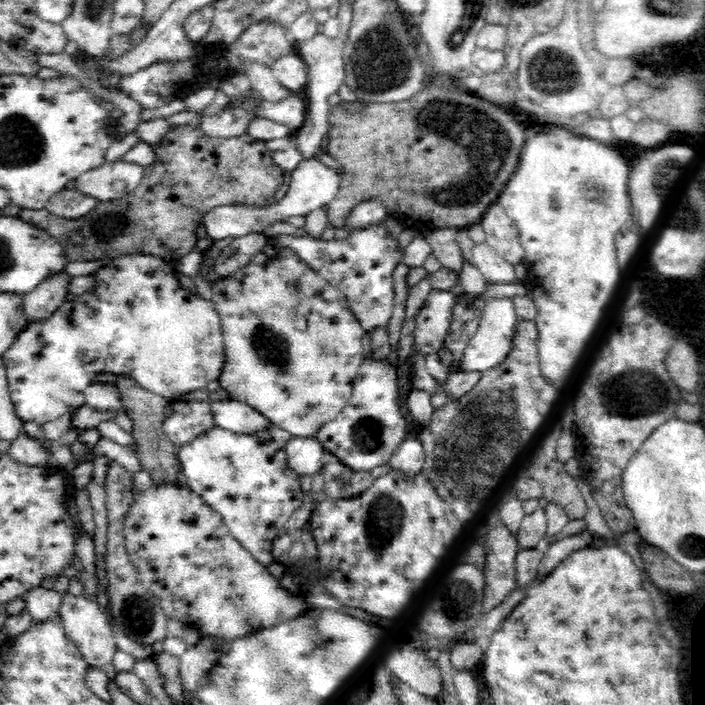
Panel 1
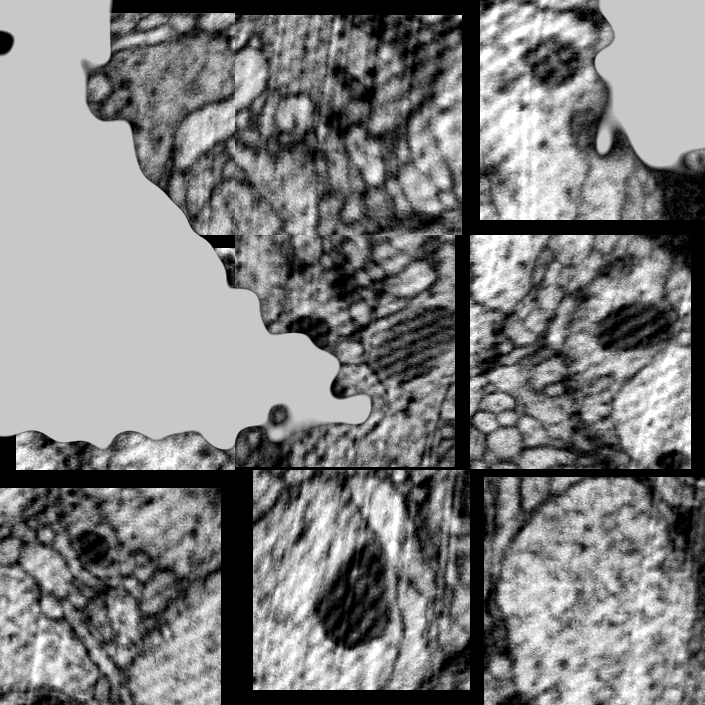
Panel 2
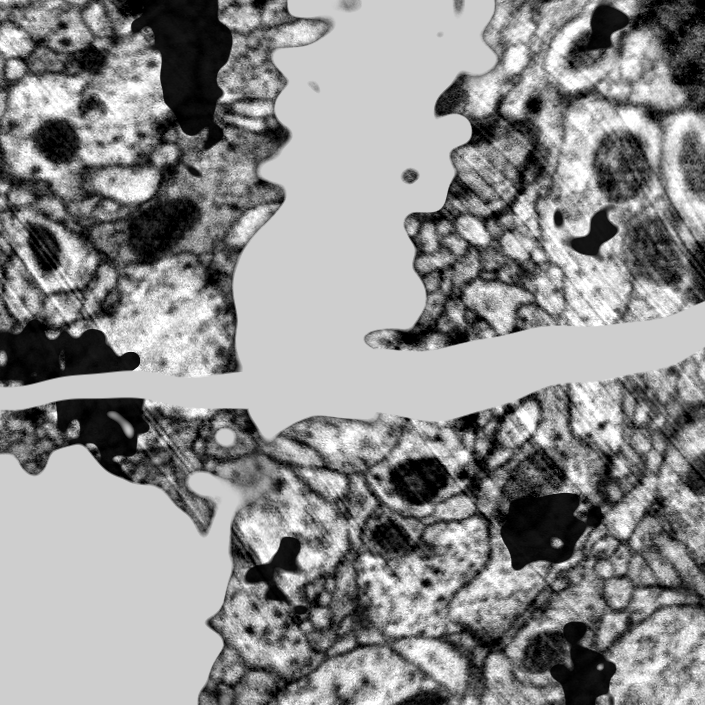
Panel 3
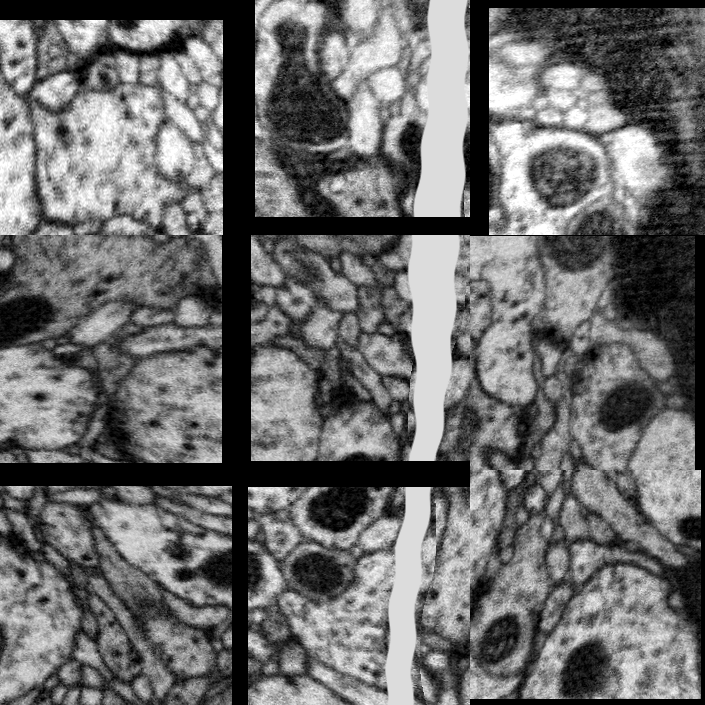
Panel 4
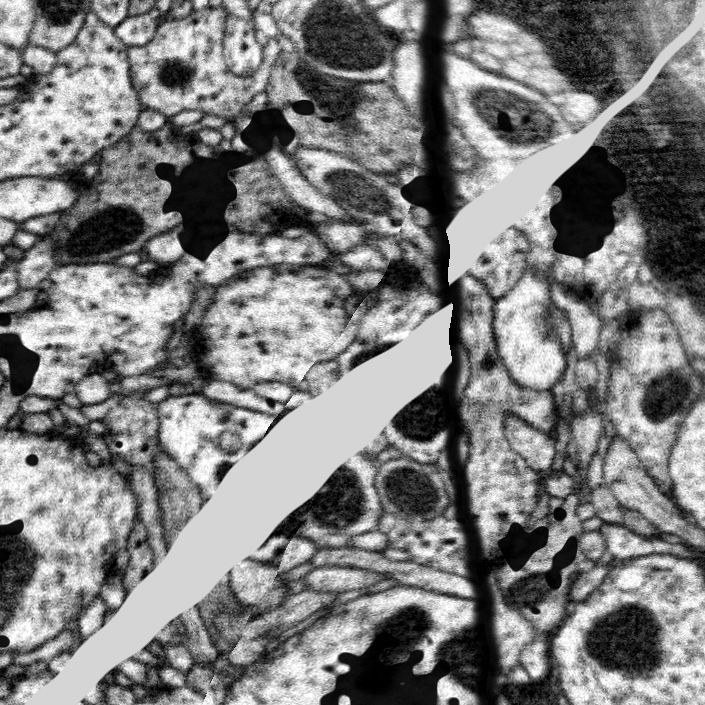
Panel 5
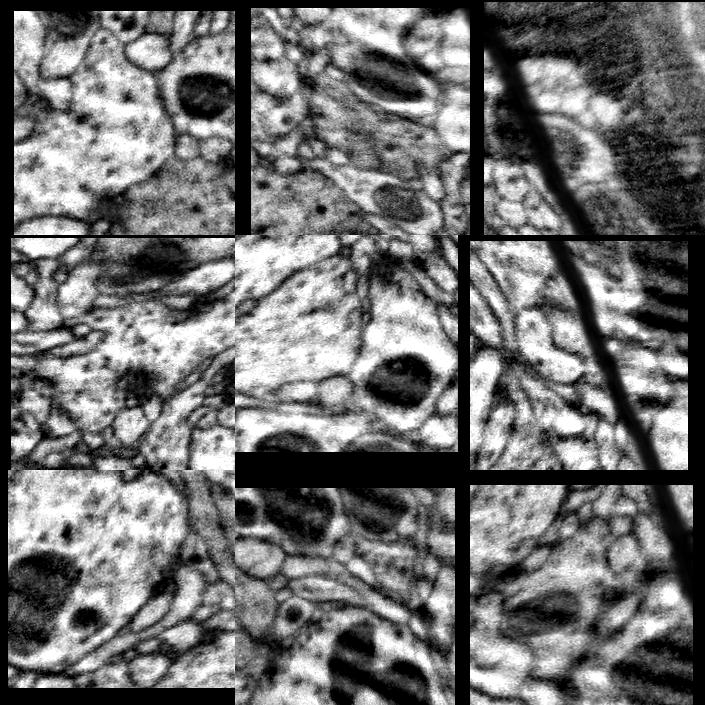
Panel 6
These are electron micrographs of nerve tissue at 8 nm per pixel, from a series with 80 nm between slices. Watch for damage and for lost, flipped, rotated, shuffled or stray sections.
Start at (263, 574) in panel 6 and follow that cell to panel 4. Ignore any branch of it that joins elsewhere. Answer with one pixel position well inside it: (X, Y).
(205, 617)

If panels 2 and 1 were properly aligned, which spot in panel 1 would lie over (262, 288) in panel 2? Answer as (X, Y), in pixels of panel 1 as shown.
(327, 378)

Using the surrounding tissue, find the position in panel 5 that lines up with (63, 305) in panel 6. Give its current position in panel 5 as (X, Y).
(23, 268)

